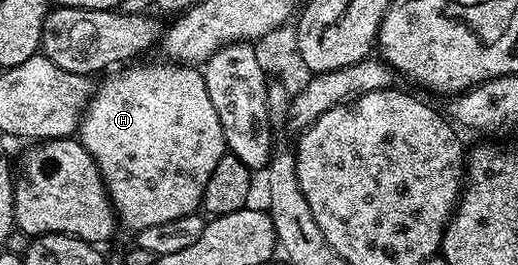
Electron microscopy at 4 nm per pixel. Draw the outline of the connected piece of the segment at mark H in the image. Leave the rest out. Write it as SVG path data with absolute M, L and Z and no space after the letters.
M135 62L130 66L120 67L118 70L112 71L110 74L104 75L103 80L98 81L97 87L91 93L91 101L87 104L87 109L83 112L83 118L79 121L79 126L77 129L77 139L79 143L85 146L85 150L89 150L89 154L93 158L93 162L97 162L99 167L99 172L103 176L103 184L107 188L107 194L111 197L111 204L115 207L117 213L117 220L120 225L123 224L125 227L131 231L131 234L137 234L141 230L145 230L149 226L161 226L161 222L173 222L173 218L185 218L192 214L198 213L200 211L203 195L205 194L205 185L209 183L209 178L213 174L213 169L217 166L217 162L221 162L221 158L225 155L228 155L228 148L225 140L225 135L222 133L221 121L217 116L217 111L213 108L212 99L209 98L209 92L206 89L205 78L203 77L202 71L198 67L189 65L189 64L176 64L174 62L162 62L163 64L139 64L143 62Z

